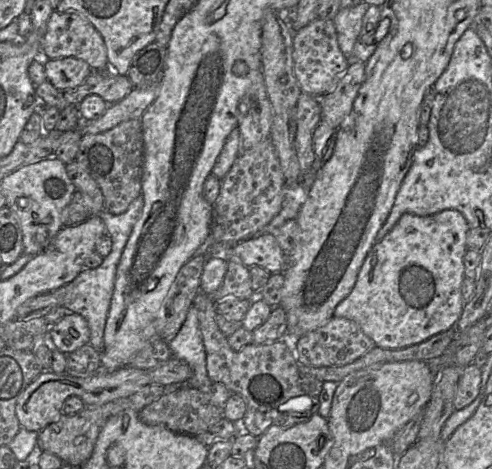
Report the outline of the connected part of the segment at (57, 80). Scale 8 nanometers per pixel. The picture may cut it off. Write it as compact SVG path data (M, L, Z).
M75 57L49 59L44 67L47 81L60 91L78 87L93 72L86 61Z

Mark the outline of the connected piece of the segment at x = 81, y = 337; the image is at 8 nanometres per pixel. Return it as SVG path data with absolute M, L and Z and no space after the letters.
M72 313L51 326L51 337L55 349L69 354L89 344L90 328L83 316Z

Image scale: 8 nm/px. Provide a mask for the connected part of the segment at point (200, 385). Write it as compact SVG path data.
M190 307L181 329L168 346L174 358L185 361L192 371L186 384L198 390L206 390L212 382L207 373L206 351L195 307Z

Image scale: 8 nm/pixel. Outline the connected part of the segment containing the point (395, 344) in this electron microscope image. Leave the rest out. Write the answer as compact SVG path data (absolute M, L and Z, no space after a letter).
M446 209L429 216L403 214L395 226L374 244L367 254L350 294L335 308L334 316L354 321L375 343L385 349L399 349L419 344L430 337L456 328L463 311L461 286L469 225L463 214Z

